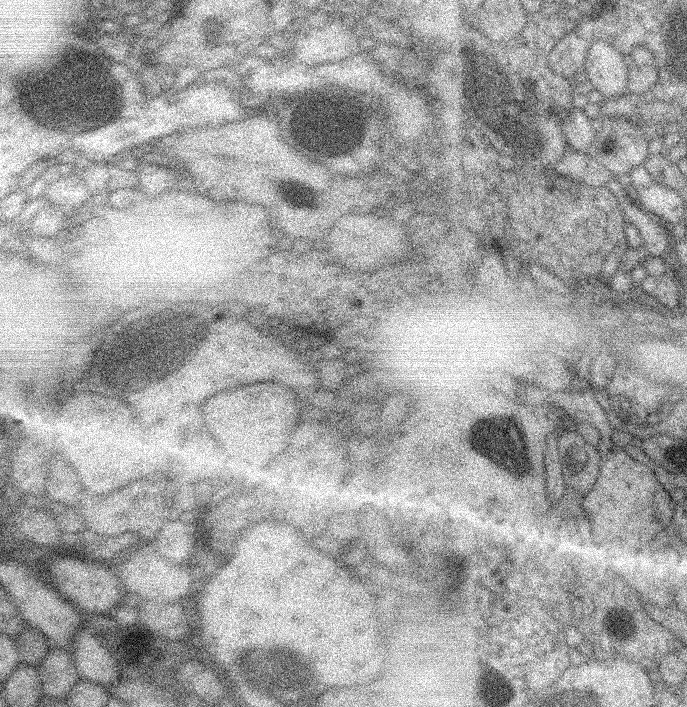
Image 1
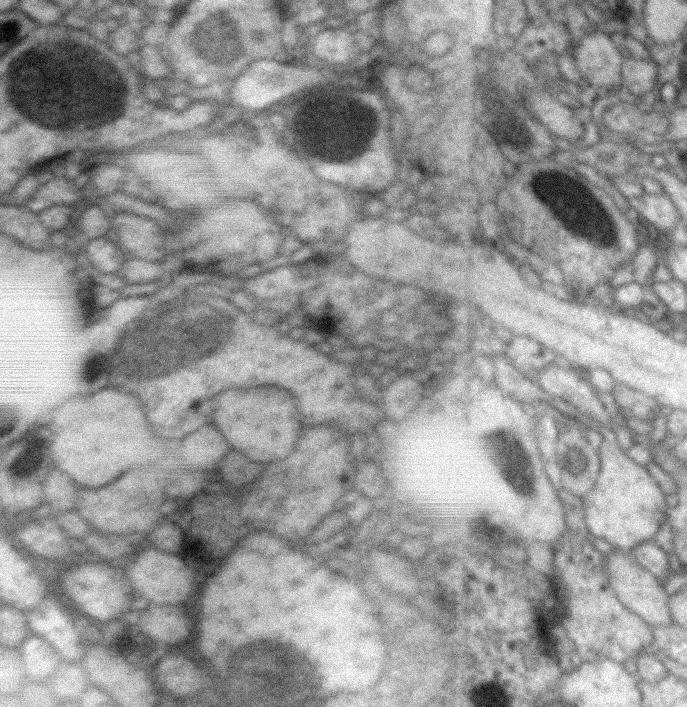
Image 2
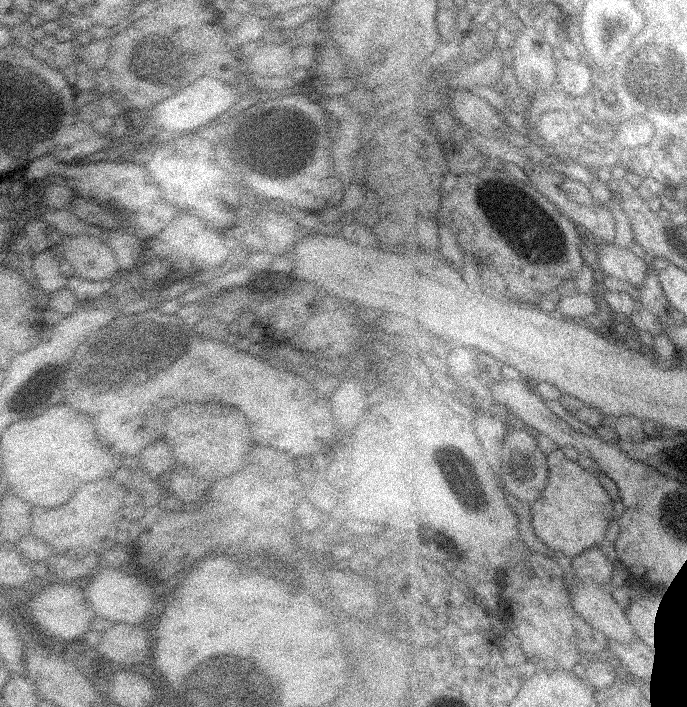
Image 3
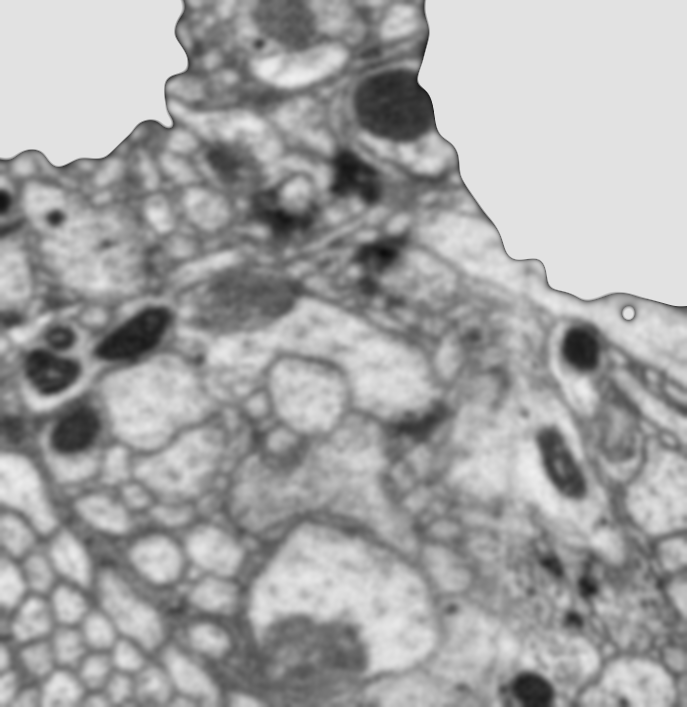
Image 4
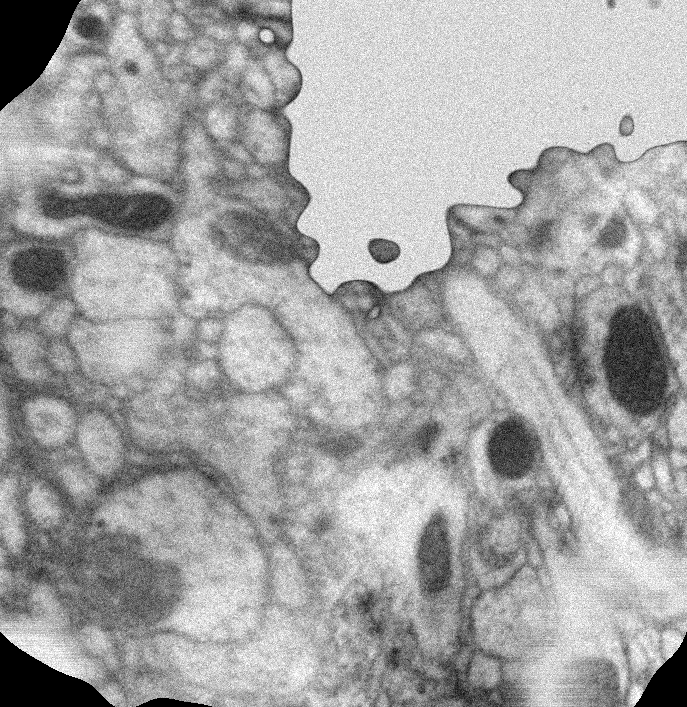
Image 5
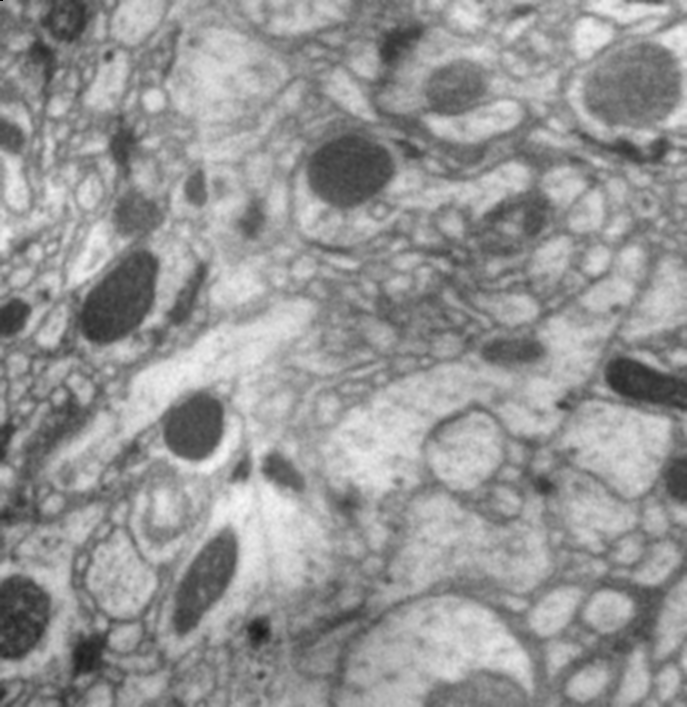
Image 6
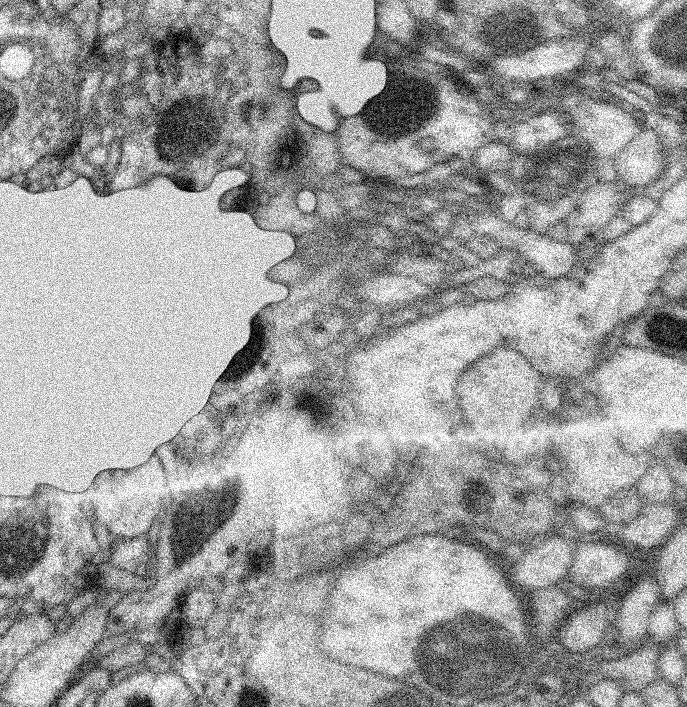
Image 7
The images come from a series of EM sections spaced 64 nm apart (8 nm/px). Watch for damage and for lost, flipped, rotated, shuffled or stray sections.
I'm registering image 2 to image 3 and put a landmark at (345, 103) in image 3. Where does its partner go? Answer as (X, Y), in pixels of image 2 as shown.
(402, 91)

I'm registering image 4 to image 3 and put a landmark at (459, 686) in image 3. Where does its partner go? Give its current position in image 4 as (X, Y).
(540, 661)

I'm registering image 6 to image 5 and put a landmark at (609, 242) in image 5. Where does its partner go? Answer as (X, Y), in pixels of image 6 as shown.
(194, 200)

